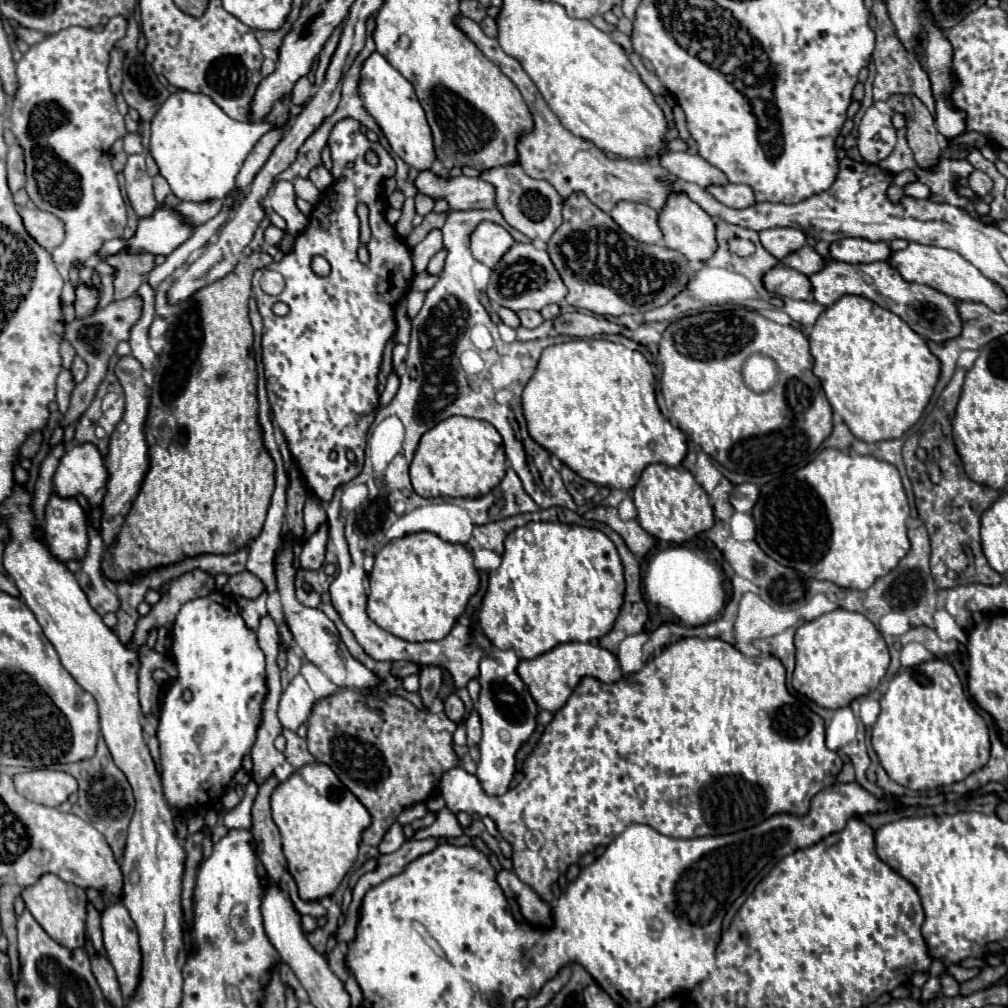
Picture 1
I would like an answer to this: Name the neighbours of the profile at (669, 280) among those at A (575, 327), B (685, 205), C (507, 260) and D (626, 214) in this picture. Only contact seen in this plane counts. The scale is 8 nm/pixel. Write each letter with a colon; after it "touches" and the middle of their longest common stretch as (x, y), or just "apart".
A: touches (583, 310)
B: touches (674, 250)
C: touches (556, 271)
D: touches (629, 234)

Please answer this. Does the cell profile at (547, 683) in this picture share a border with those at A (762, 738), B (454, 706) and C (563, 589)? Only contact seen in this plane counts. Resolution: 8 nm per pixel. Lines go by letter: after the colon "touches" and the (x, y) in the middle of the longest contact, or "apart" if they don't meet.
A: touches (578, 685)
B: apart
C: touches (556, 645)

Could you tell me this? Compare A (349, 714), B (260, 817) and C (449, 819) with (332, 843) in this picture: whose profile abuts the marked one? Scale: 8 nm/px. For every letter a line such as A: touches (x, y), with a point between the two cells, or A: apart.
A: touches (352, 794)
B: touches (277, 826)
C: apart

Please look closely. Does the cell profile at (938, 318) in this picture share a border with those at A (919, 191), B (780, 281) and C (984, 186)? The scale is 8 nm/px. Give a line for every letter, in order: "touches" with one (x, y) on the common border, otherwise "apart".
A: apart
B: touches (810, 286)
C: apart

